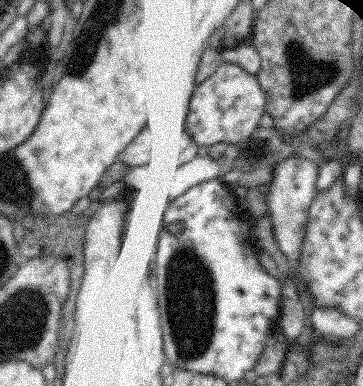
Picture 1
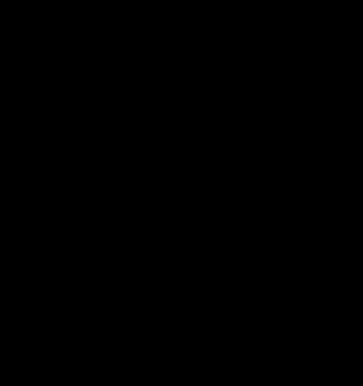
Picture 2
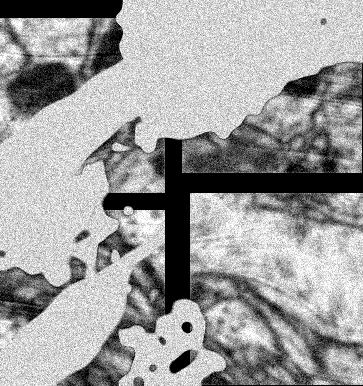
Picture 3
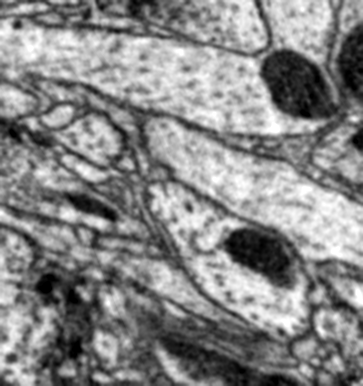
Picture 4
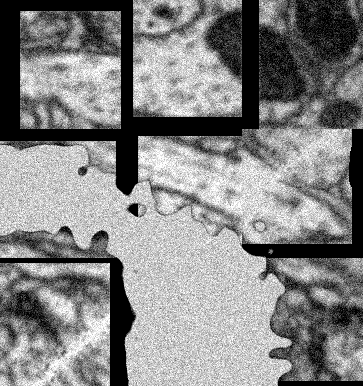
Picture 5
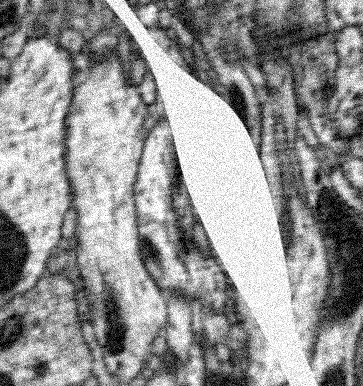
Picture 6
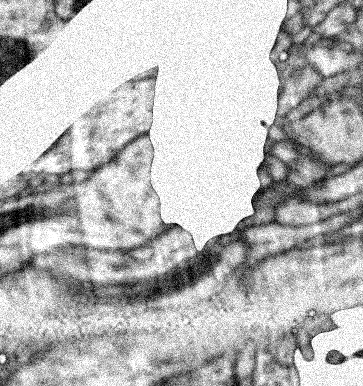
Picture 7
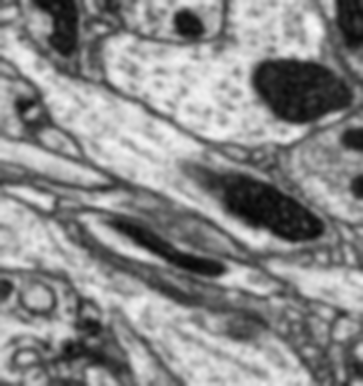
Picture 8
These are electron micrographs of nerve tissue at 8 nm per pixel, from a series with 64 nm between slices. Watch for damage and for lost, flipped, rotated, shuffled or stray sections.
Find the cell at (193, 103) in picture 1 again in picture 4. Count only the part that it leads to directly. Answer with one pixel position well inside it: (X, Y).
(93, 136)

